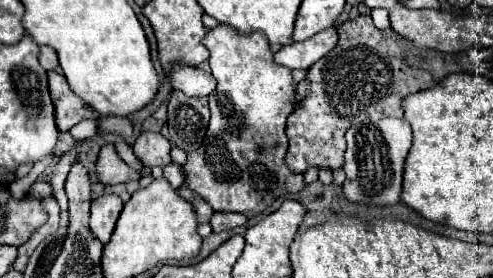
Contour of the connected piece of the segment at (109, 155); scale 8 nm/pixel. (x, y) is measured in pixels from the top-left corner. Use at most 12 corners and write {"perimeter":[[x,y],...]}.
{"perimeter":[[105,144],[97,158],[97,176],[109,184],[139,180],[141,174],[129,168]]}

